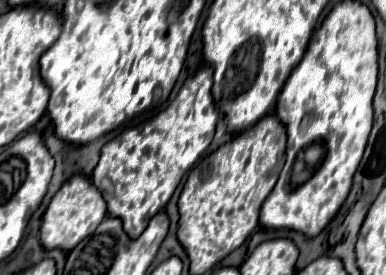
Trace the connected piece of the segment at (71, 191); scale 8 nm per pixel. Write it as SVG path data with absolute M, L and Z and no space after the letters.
M73 174L61 188L59 192L53 196L53 200L49 202L45 214L43 214L43 222L41 222L41 244L45 248L61 248L61 250L73 250L85 236L93 234L97 224L103 220L103 216L107 214L105 208L105 200L101 196L101 192L97 188L93 188L93 182L89 176L83 174Z

